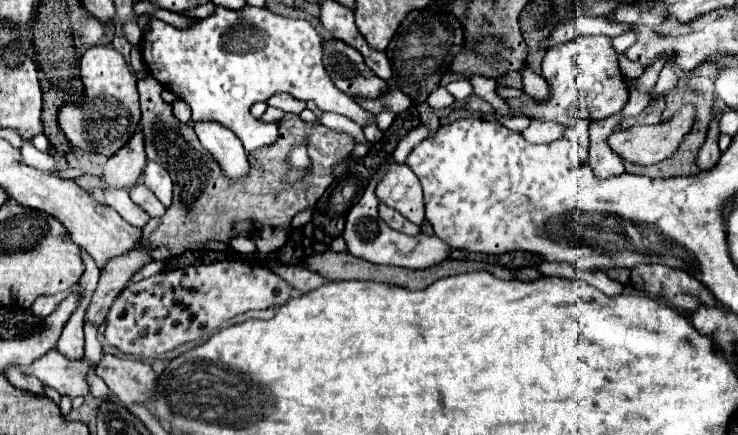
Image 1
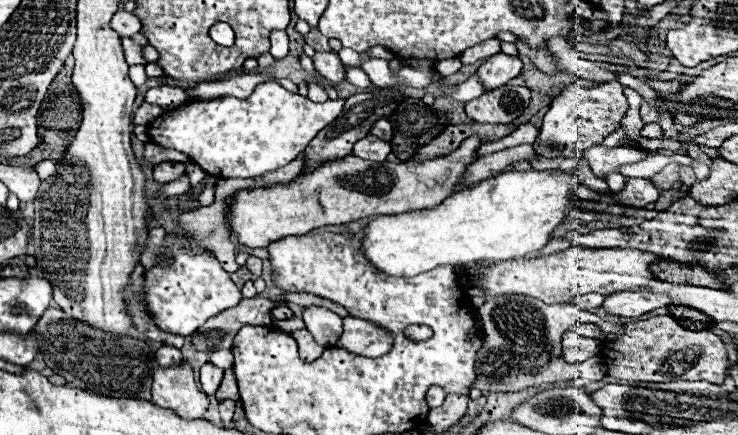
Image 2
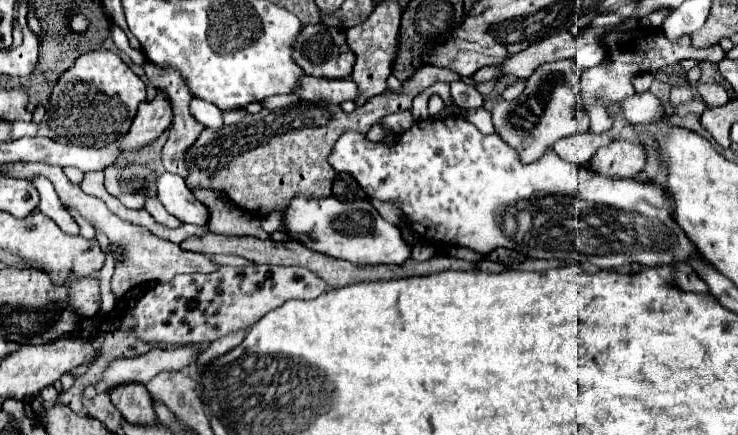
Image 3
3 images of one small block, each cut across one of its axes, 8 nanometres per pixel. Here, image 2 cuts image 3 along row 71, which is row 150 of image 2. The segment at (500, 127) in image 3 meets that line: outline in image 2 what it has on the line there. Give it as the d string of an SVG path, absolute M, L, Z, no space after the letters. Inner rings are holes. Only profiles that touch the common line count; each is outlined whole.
M608 82L608 84L598 84L598 86L582 86L582 84L572 84L568 86L560 96L556 96L550 102L550 110L544 116L538 140L532 144L534 150L544 156L544 158L578 158L578 154L590 146L600 144L610 132L620 128L620 120L626 114L626 96L622 94L622 84L620 82Z

